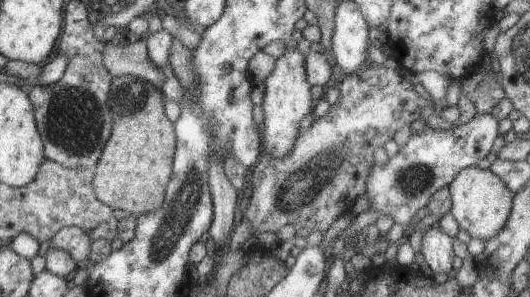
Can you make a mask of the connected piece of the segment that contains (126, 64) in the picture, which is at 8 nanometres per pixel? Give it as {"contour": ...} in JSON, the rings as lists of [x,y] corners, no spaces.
{"contour":[[[143,40],[123,45],[106,44],[104,66],[111,73],[112,79],[122,75],[134,75],[150,81],[159,89],[165,83],[165,74],[151,59],[147,44]]]}

